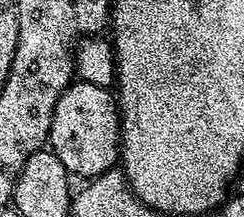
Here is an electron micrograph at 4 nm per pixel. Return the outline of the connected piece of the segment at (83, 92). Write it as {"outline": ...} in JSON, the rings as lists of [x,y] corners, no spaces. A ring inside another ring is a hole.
{"outline":[[[80,80],[72,81],[57,100],[57,108],[53,112],[51,132],[49,135],[49,149],[65,164],[68,175],[79,180],[90,180],[112,169],[121,158],[121,139],[119,137],[119,104],[116,95],[105,87],[97,84],[85,83]]]}

